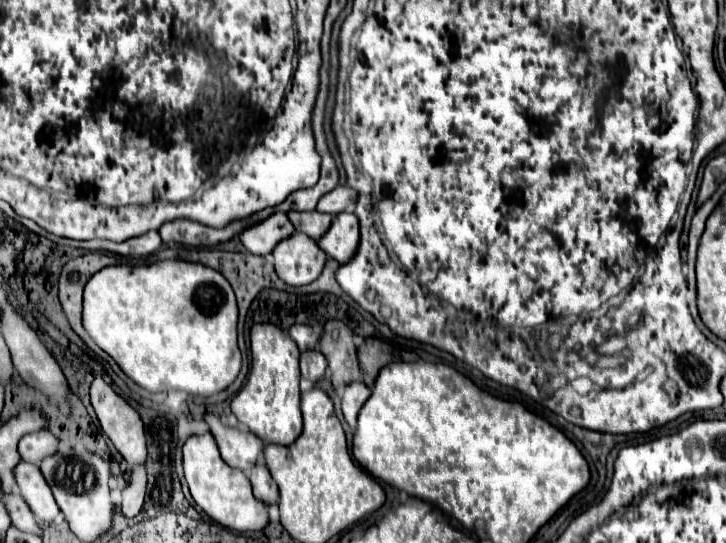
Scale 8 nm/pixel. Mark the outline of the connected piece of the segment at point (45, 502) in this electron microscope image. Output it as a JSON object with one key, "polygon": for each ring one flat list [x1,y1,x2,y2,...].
{"polygon":[[20,462,14,468,14,478,18,484,20,496,26,500,26,504,30,506,36,518,40,518,42,522,50,522,58,516,60,508,54,502,54,496,36,464]]}

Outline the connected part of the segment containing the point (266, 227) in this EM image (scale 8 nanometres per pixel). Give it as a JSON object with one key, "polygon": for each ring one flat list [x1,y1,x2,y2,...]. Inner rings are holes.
{"polygon":[[274,212,272,216,268,216,266,220,244,228,240,232,240,242,242,246,256,254,256,256,268,256,274,248,274,244,278,244,282,238,290,236,294,232,292,224,288,224,288,218,284,212]]}

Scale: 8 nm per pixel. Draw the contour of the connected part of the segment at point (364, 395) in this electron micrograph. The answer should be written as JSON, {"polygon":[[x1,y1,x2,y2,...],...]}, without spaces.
{"polygon":[[352,382,342,394,342,414,352,430,356,430,356,416,364,402,370,398,370,388,362,382]]}

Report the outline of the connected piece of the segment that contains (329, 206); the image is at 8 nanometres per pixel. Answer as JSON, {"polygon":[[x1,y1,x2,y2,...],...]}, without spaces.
{"polygon":[[338,186,332,192,328,192,326,196,322,196,316,210,336,216,336,214,340,214,344,210,352,210,354,202,356,202,356,190,352,190,348,186]]}

